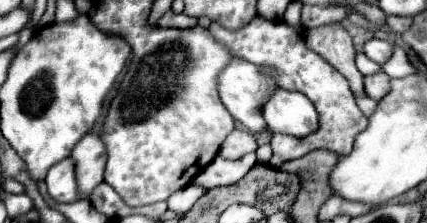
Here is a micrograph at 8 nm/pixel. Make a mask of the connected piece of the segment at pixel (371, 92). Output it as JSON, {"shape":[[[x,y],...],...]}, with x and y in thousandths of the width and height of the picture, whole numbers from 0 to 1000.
{"shape":[[[897,314],[874,332],[874,341],[859,341],[855,350],[855,395],[859,395],[859,430],[874,439],[874,448],[892,448],[911,395],[916,395],[916,341],[902,332]]]}

